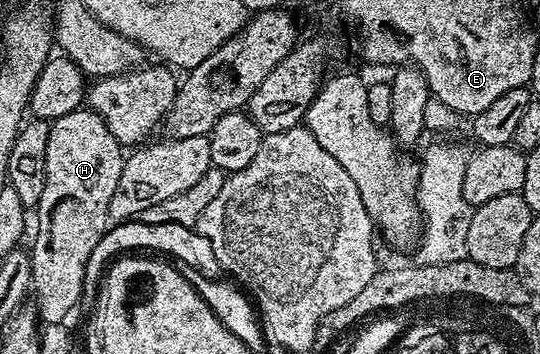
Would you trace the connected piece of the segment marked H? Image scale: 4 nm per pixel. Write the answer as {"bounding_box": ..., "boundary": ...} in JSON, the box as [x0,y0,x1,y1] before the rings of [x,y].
{"bounding_box":[29,107,124,325],"boundary":[[[81,107],[70,114],[61,115],[50,121],[50,130],[48,131],[48,151],[44,151],[44,192],[40,194],[40,203],[36,207],[38,213],[38,238],[34,241],[34,246],[29,246],[30,254],[30,279],[32,282],[32,301],[38,304],[36,313],[46,325],[61,325],[67,319],[66,316],[70,312],[79,308],[81,299],[81,288],[84,287],[85,265],[88,263],[89,255],[95,250],[96,245],[100,243],[105,236],[110,220],[110,204],[112,203],[112,195],[116,195],[116,183],[120,183],[120,171],[124,160],[124,147],[116,139],[116,135],[112,135],[112,131],[108,131],[108,123],[104,123],[104,119],[100,119],[100,115],[96,115],[88,107]]]}

